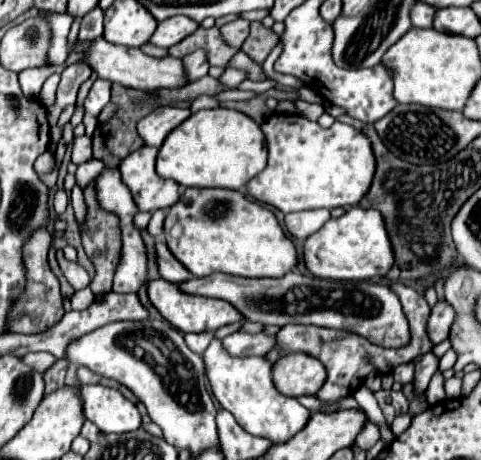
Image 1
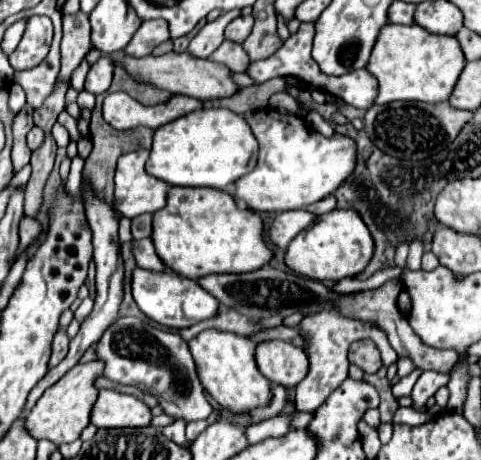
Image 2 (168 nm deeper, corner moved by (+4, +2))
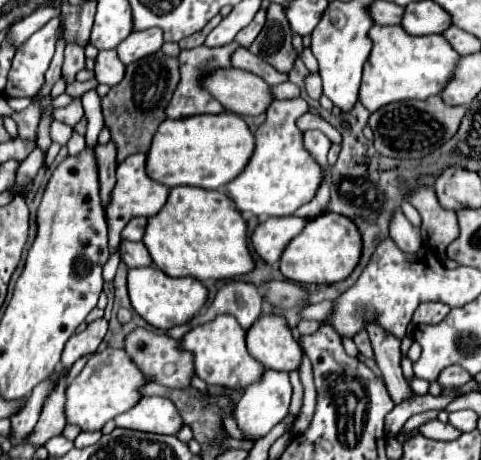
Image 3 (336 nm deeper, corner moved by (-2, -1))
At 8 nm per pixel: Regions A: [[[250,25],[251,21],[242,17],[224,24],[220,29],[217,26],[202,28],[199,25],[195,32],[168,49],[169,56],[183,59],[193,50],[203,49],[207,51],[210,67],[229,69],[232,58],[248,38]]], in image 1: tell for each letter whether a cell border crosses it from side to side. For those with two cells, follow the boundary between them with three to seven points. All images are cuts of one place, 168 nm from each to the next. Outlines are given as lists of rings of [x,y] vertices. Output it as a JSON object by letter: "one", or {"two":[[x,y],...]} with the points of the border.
{"A":{"two":[[220,29],[221,37],[233,47],[239,49]]}}

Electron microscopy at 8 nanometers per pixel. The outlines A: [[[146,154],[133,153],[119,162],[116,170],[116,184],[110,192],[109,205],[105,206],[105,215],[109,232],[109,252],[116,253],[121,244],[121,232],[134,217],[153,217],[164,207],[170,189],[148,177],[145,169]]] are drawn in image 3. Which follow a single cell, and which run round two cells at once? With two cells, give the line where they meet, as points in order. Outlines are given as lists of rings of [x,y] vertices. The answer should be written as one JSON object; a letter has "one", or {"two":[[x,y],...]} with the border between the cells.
{"A":"one"}

